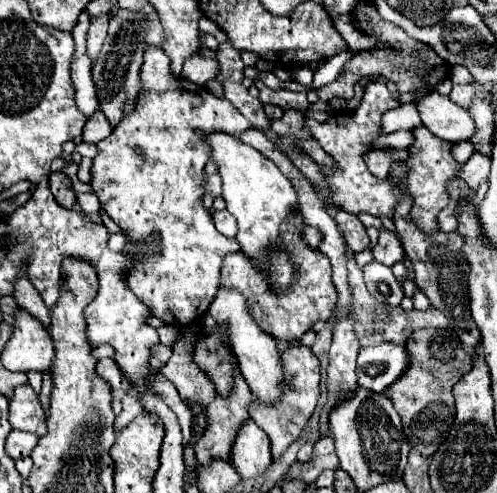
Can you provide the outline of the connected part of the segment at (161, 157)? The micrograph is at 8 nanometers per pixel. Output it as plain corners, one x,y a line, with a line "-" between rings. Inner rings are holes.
147,48
147,50
145,50
145,62
143,62
143,68
141,68
141,80
143,80
143,90
141,90
141,94
139,94
139,102
137,102
135,112
133,112
131,116
125,116
125,118
119,122
119,126
113,128
111,136
105,138
105,140
101,140
101,142
97,144
99,154
93,158
93,166
91,166
91,188
93,188
93,192
99,196
101,208
107,212
107,216
109,216
119,228
127,230
129,236
131,236
131,238
127,238
127,246
125,246
125,254
129,254
129,256
135,260
135,268
133,268
131,274
129,274
129,288
151,308
151,314
153,314
153,316
163,318
169,326
175,326
175,328
177,328
177,326
189,324
189,322
193,322
193,320
197,320
197,318
203,316
203,312
209,308
209,304
213,302
213,298
215,298
215,294
217,294
217,290
219,290
219,268
221,268
221,262
223,262
225,254
229,254
229,252
239,252
239,244
237,244
235,238
225,238
225,236
221,236
221,234
215,230
215,226
213,226
213,222
211,222
211,214
209,214
209,212
203,208
203,204
201,204
201,202
203,202
203,186
197,186
197,184
191,180
189,168
195,168
197,174
203,176
203,168
205,168
207,160
211,158
211,146
209,146
209,142
205,140
205,136
215,134
215,132
223,132
223,134
229,134
229,136
239,138
245,130
249,130
249,128
253,128
253,126
251,126
251,122
249,122
231,102
227,102
225,98
215,98
205,86
187,82
187,80
183,80
183,78
177,80
177,78
171,74
171,70
169,70
169,58
165,56
165,52
163,52
161,48
-
135,148
141,148
141,150
143,150
143,156
137,156
137,154
135,154

